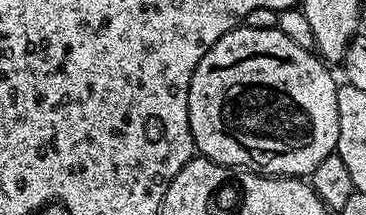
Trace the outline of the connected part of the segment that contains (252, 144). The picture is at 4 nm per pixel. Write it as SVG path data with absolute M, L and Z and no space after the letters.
M239 26L233 31L227 31L214 46L198 61L194 69L194 77L190 81L190 93L188 94L188 116L190 117L190 129L192 130L192 142L195 150L203 158L221 163L227 167L239 167L246 171L254 171L258 175L278 175L281 177L308 177L318 164L327 155L333 154L338 141L338 93L336 92L337 80L332 80L323 59L319 54L302 49L302 45L294 45L290 37L286 37L276 27L270 29L254 29L253 27Z

